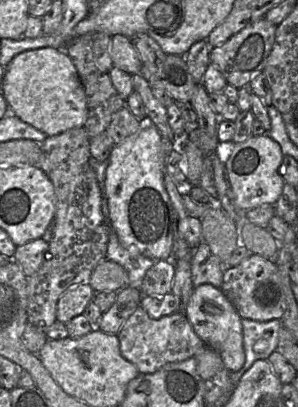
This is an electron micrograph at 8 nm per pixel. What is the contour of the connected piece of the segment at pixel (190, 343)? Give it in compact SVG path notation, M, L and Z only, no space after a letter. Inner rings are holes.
M141 306L126 320L116 335L121 355L133 363L140 373L144 374L154 373L166 364L195 357L206 345L195 333L184 312L177 311L153 319Z

